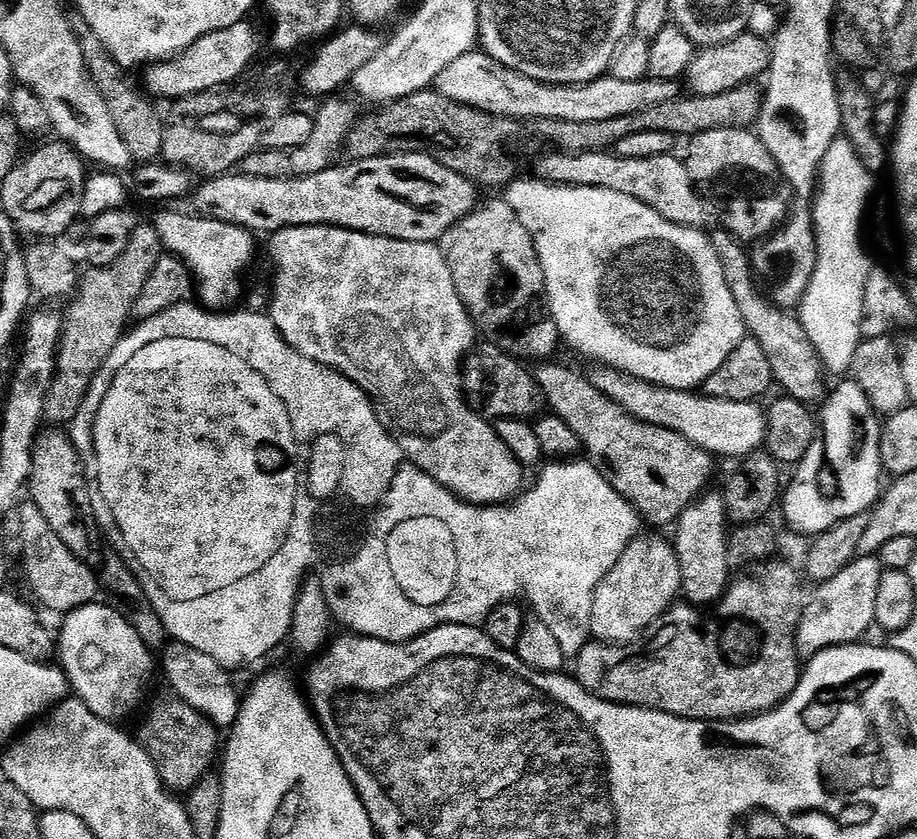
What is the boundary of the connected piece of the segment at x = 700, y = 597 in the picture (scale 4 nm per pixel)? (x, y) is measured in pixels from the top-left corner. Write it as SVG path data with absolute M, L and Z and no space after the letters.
M708 490L699 500L689 506L676 519L674 531L676 540L674 547L678 566L680 567L680 587L682 596L693 606L712 606L728 591L730 565L728 562L728 537L730 535L730 521L724 498L719 491Z

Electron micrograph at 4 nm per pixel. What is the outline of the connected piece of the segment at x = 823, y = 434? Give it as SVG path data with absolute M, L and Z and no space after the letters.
M848 378L845 384L829 391L823 397L818 408L818 427L816 435L810 442L810 450L795 465L792 481L787 481L782 492L784 504L784 520L796 532L805 532L808 538L817 536L819 532L830 530L838 522L846 518L854 518L858 514L868 512L882 495L882 469L880 467L880 429L881 421L875 408L869 404L866 394L856 385L856 381Z

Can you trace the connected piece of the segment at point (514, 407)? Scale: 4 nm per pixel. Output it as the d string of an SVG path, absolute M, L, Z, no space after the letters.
M487 342L481 343L481 345L481 348L479 345L466 357L466 392L471 403L489 422L506 418L527 421L529 418L535 417L541 411L541 409L539 410L540 404L542 408L540 387L536 385L535 375L531 371L527 372L524 369L527 367L517 357L507 355L496 345Z

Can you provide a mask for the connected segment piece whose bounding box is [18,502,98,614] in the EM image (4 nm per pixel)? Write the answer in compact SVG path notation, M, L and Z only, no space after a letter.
M21 503L18 508L22 516L22 552L20 556L24 561L24 576L28 579L33 594L50 611L60 612L59 614L67 614L74 611L75 608L93 603L98 596L97 573L93 569L91 572L88 569L91 567L85 561L77 558L70 550L70 546L66 546L66 542L62 542L62 538L58 538L58 534L54 534L50 522L46 522L42 510L38 510L36 504L24 503Z

